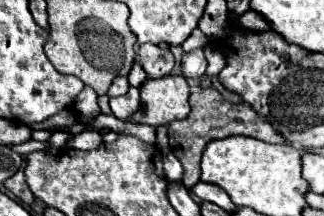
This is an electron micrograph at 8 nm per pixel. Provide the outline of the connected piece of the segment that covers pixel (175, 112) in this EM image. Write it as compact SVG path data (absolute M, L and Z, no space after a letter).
M166 75L160 79L146 79L140 87L142 109L134 115L134 119L154 127L184 119L190 113L188 95L190 89L184 77Z

